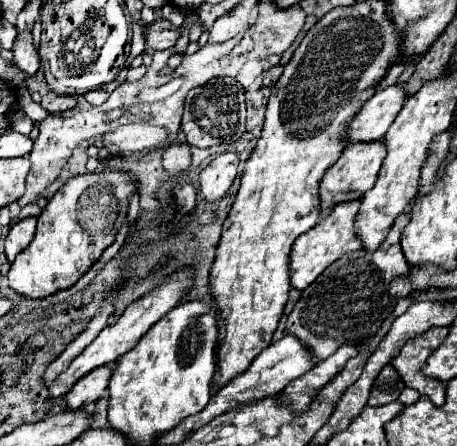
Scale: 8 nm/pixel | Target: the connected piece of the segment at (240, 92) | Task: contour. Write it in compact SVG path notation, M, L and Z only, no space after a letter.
M226 77L226 81L214 79L214 83L196 87L188 93L182 117L182 131L186 133L190 145L204 149L212 145L238 141L244 129L246 129L246 101L244 101L244 89L236 79L232 77Z

